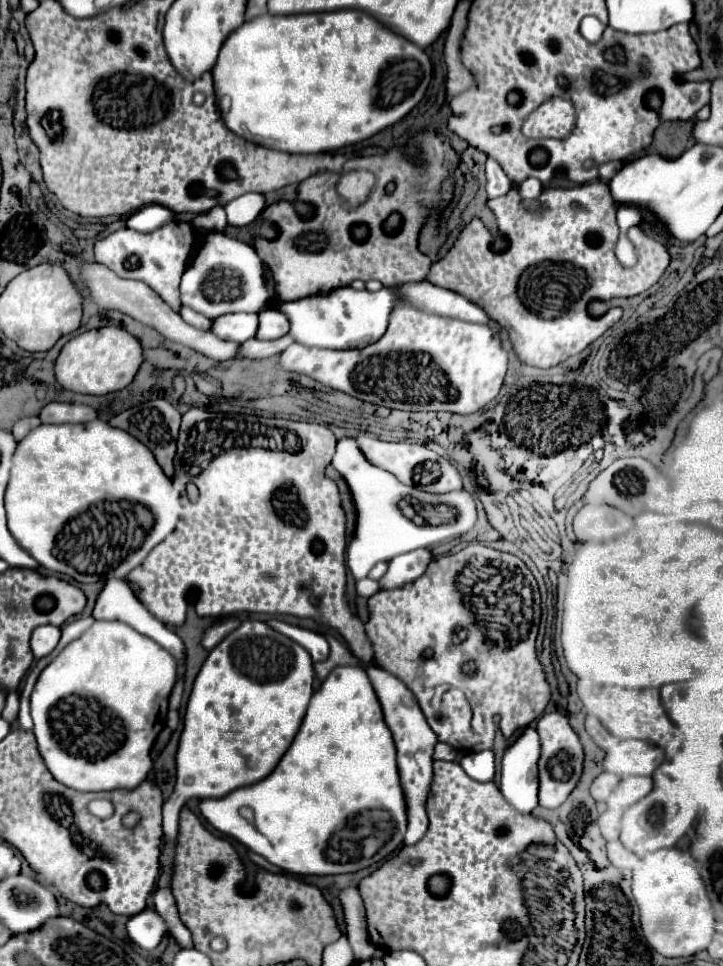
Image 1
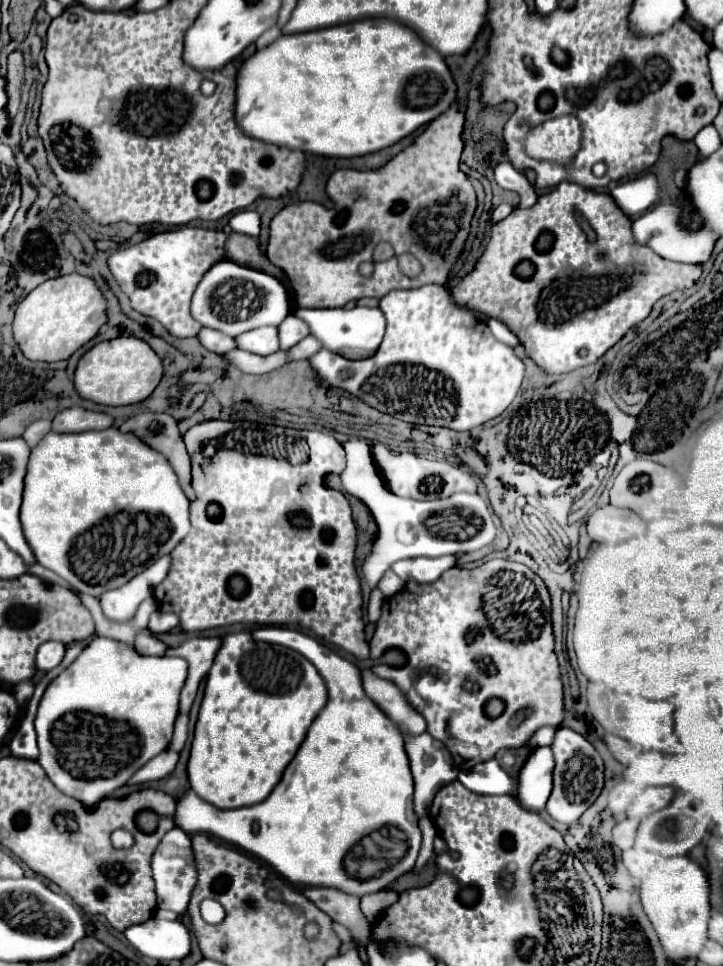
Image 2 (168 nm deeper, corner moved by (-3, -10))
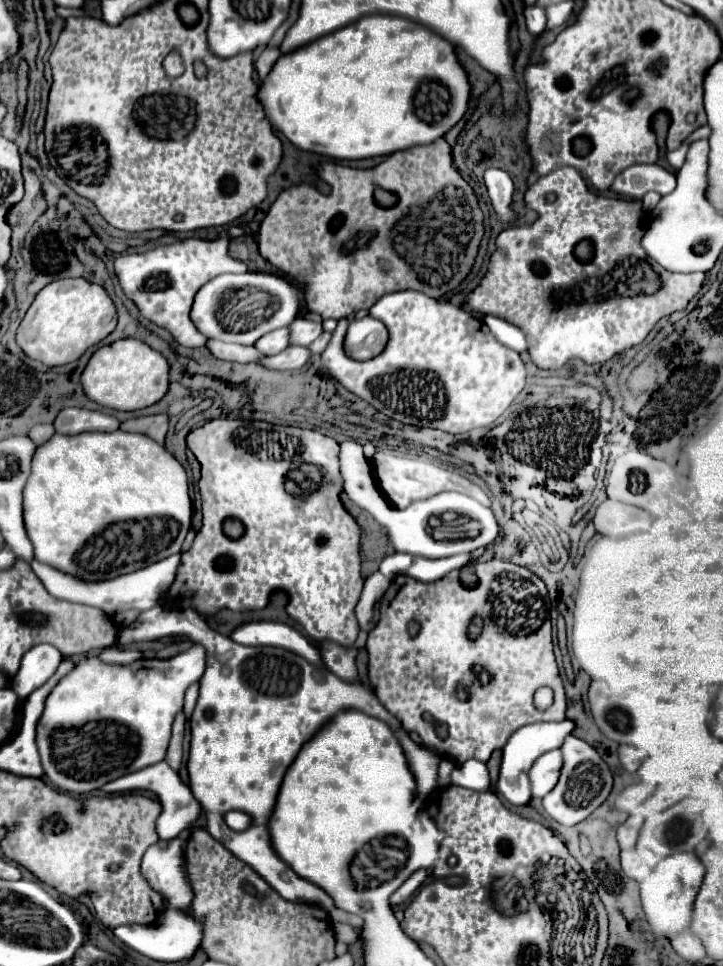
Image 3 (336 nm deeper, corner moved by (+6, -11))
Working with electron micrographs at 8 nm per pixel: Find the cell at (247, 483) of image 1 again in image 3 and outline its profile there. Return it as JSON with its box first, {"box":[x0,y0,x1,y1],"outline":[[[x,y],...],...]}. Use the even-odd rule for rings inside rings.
{"box":[167,418,363,648],"outline":[[[215,418],[211,422],[207,422],[205,426],[193,430],[187,436],[187,446],[191,448],[191,452],[197,456],[199,464],[201,464],[201,482],[199,482],[199,490],[201,490],[201,498],[203,498],[203,528],[201,532],[195,536],[195,542],[191,546],[191,552],[183,554],[183,568],[187,572],[189,566],[189,576],[177,576],[177,580],[173,582],[173,586],[167,592],[167,598],[171,604],[177,604],[181,608],[193,608],[199,614],[213,614],[219,608],[229,608],[229,610],[263,610],[267,608],[271,594],[275,592],[283,592],[287,596],[287,606],[285,612],[289,614],[291,620],[295,620],[297,624],[303,626],[305,634],[311,636],[313,640],[321,642],[321,640],[333,640],[341,646],[351,648],[351,644],[355,644],[357,634],[359,634],[359,624],[355,618],[355,606],[357,600],[361,596],[363,590],[363,576],[361,576],[361,556],[359,556],[359,538],[361,538],[361,528],[355,522],[355,518],[343,508],[339,494],[343,492],[343,478],[339,472],[339,444],[325,436],[319,434],[315,430],[303,430],[303,428],[293,428],[293,426],[275,426],[269,422],[259,422],[259,420],[231,420],[231,418]],[[301,464],[309,464],[309,488],[305,488],[305,482],[301,482],[301,492],[287,492],[285,484],[289,480],[289,474],[293,470],[299,470]]]}

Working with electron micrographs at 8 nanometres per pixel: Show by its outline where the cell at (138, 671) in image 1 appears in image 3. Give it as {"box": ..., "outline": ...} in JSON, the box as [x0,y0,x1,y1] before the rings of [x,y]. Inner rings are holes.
{"box":[37,644,205,794],"outline":[[[193,644],[189,650],[167,658],[141,658],[129,666],[105,664],[99,658],[85,658],[65,676],[49,694],[45,702],[45,716],[37,730],[37,746],[47,778],[53,786],[65,792],[85,794],[99,790],[103,784],[147,768],[165,760],[167,746],[171,740],[171,724],[183,710],[183,694],[189,684],[197,682],[205,672],[205,648]]]}

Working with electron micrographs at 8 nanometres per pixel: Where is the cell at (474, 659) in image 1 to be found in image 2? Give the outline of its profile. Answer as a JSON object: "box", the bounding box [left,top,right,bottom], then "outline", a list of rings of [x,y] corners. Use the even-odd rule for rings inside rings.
{"box":[370,559,564,765],"outline":[[[492,559],[474,569],[452,567],[442,573],[438,581],[428,585],[406,583],[400,593],[386,599],[382,619],[376,623],[376,633],[370,645],[370,659],[376,661],[372,673],[398,685],[414,709],[426,719],[428,733],[448,747],[454,761],[460,755],[464,765],[470,761],[488,761],[502,747],[516,749],[526,745],[540,727],[556,727],[564,713],[548,589],[536,573],[520,565],[520,589],[526,581],[526,611],[522,611],[524,623],[520,627],[522,635],[520,641],[498,637],[482,613],[482,589],[498,571],[500,563],[496,565],[496,559]],[[392,649],[400,651],[396,665],[388,663],[388,653]],[[492,697],[504,701],[504,711],[495,719],[484,713],[484,705]],[[464,705],[470,708],[470,727],[474,735],[478,735],[472,743],[456,741],[446,733],[448,711],[462,709]],[[524,707],[530,707],[532,713],[512,727],[512,717]]]}

